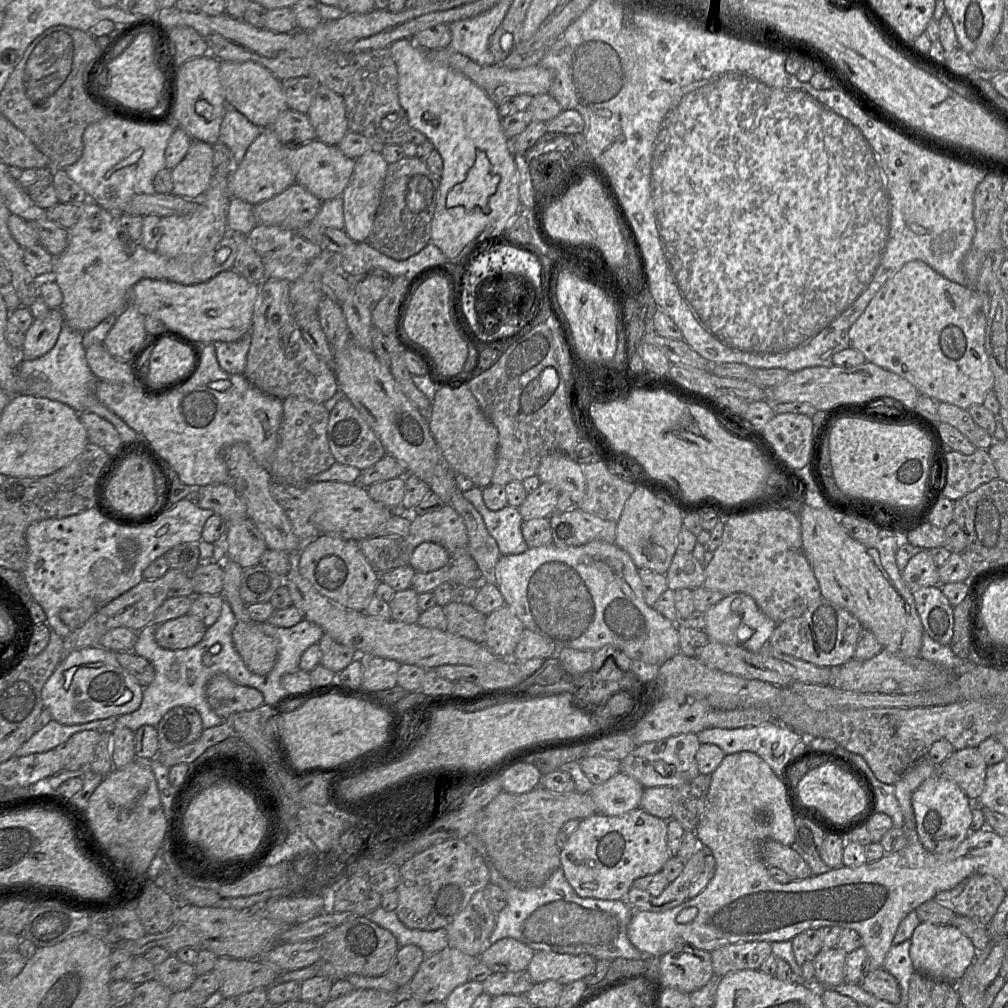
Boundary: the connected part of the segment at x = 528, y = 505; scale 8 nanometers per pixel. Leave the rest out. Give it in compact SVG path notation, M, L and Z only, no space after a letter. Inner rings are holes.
M543 482L532 493L527 494L518 508L524 521L534 518L549 518L554 512L560 491L550 483Z

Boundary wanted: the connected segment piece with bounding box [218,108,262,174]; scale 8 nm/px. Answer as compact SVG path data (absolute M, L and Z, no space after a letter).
M235 108L225 112L218 142L226 145L230 151L229 174L240 164L248 147L261 130L262 128L253 124Z

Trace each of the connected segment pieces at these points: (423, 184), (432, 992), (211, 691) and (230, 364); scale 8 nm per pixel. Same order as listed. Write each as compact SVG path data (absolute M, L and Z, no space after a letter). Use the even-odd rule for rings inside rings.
M404 157L388 164L383 190L374 223L366 243L394 260L402 261L420 252L431 238L431 222L439 195L440 177L435 176L427 167L424 159Z
M449 946L426 955L407 986L407 995L423 1004L444 1002L456 987L468 981L477 958Z
M217 674L206 686L206 699L212 710L226 719L233 713L249 711L264 704L261 691L232 681L226 674Z
M251 331L234 342L213 343L220 367L230 374L243 374L251 345Z

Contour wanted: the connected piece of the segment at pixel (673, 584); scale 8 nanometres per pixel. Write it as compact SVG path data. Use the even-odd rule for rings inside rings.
M676 551L665 575L667 586L673 591L683 588L696 589L704 584L705 568L692 553Z

